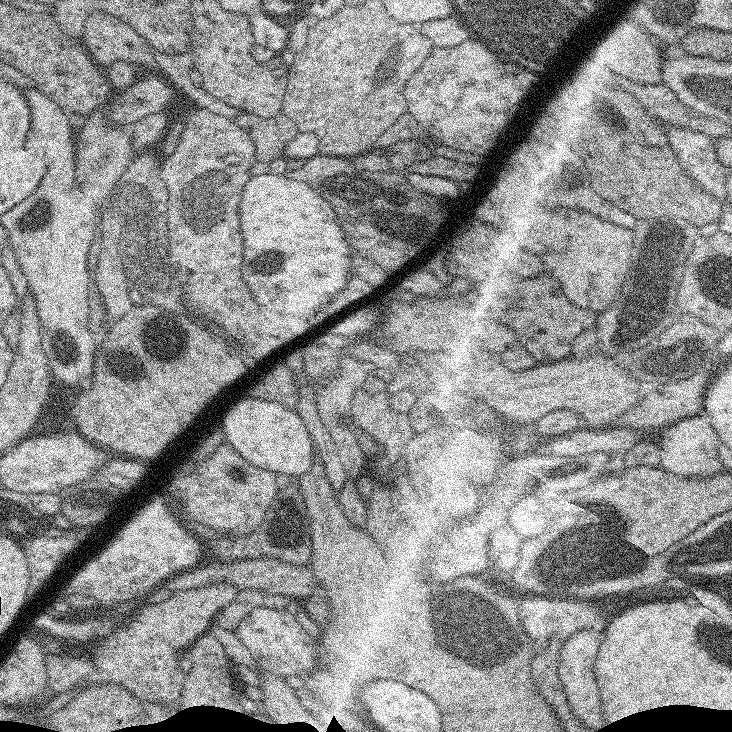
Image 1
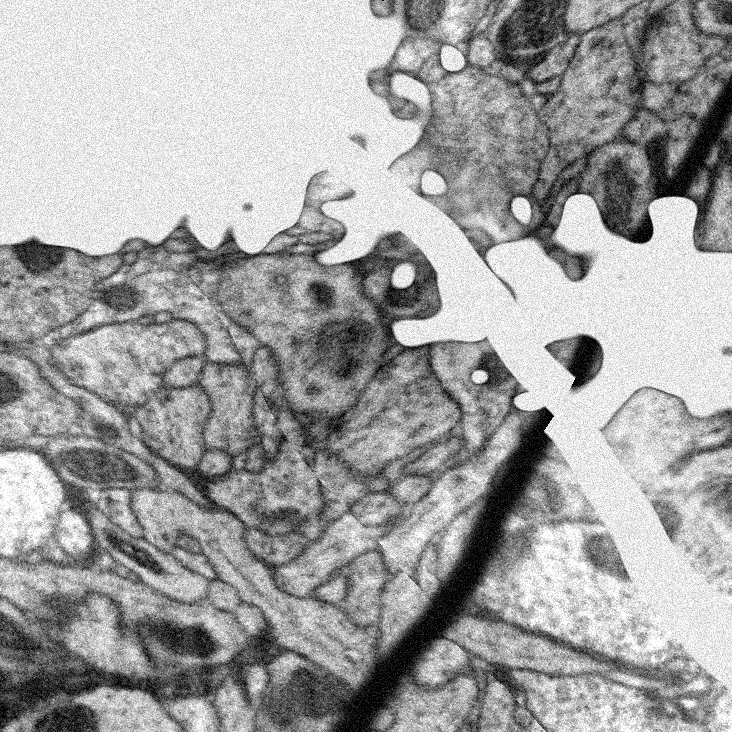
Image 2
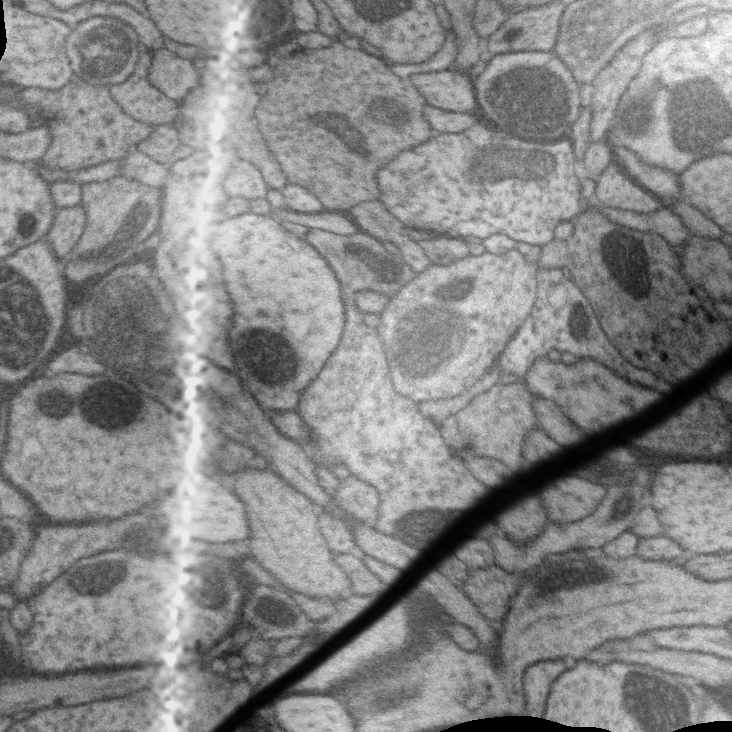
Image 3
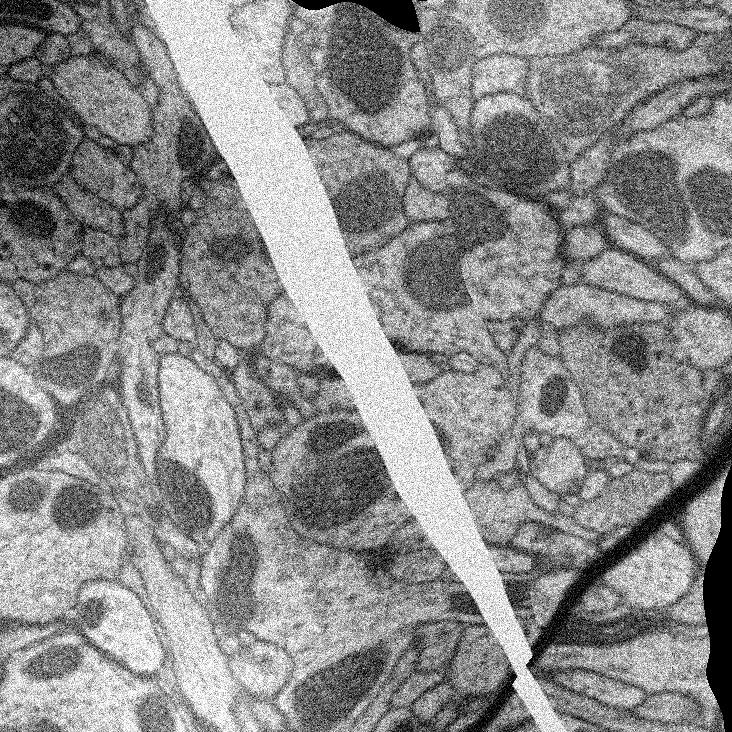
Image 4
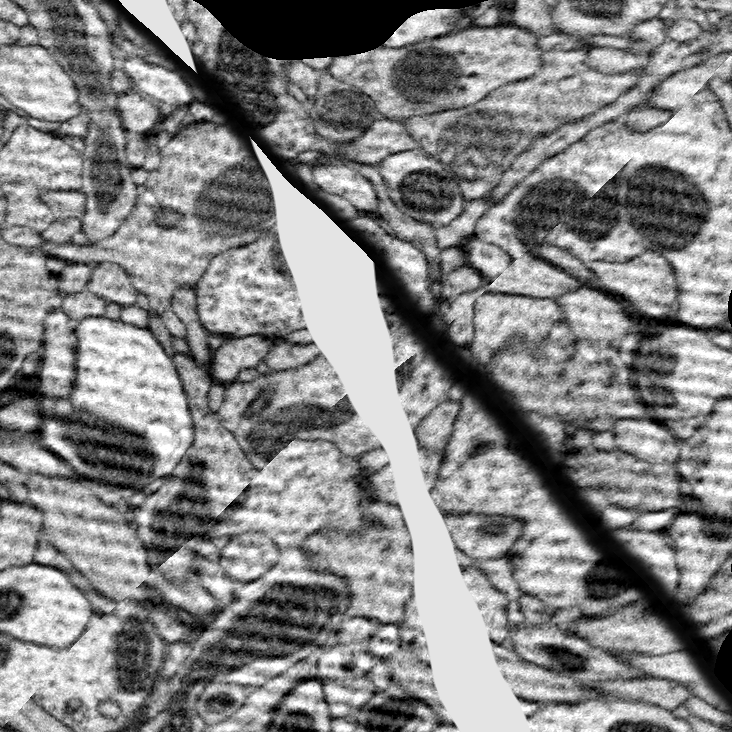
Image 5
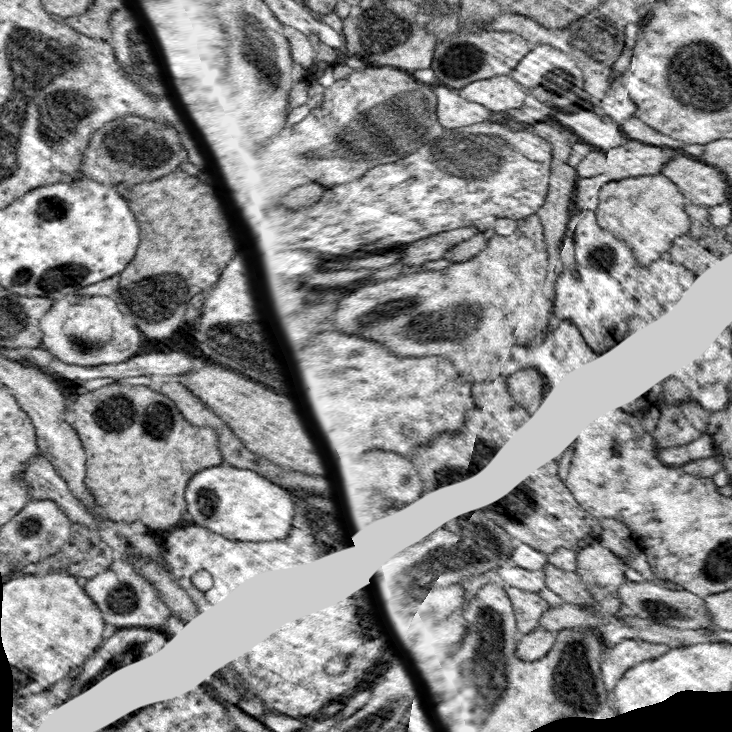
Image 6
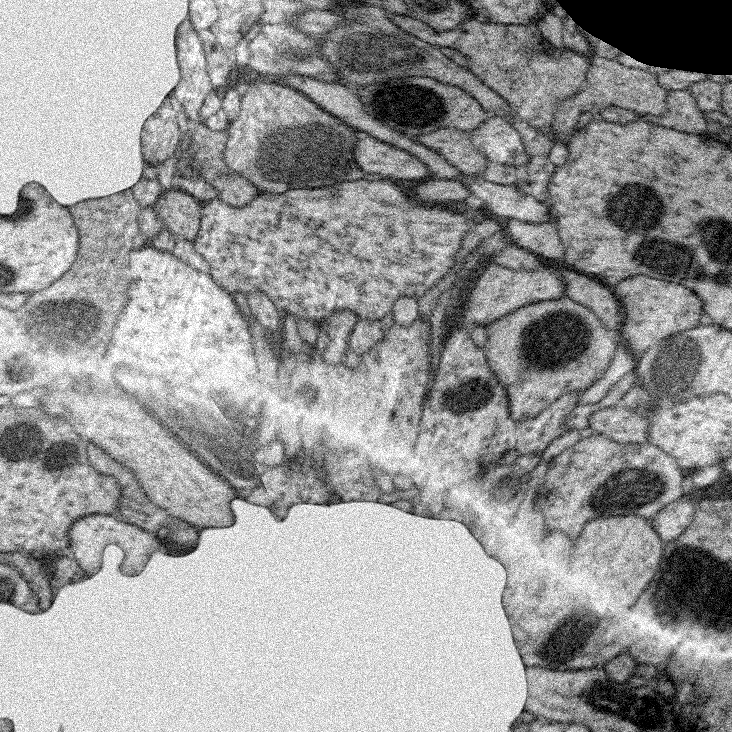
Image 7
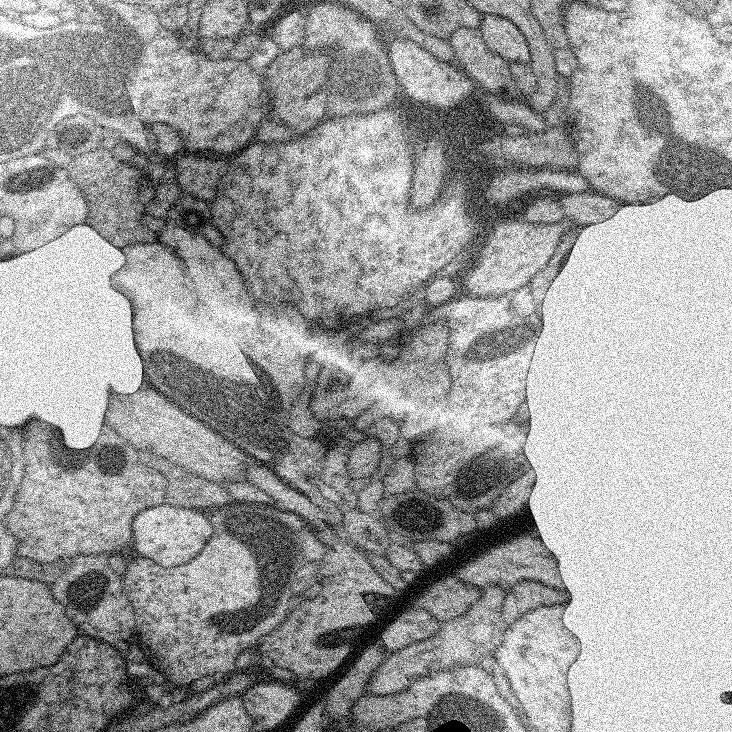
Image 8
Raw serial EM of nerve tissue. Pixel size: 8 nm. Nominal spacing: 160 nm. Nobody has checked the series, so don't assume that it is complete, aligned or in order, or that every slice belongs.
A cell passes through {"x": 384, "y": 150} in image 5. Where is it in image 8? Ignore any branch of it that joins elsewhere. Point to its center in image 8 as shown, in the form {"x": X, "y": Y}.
{"x": 436, "y": 5}

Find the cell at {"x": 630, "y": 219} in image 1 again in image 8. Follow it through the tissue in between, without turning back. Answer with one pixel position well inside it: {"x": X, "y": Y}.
{"x": 499, "y": 362}

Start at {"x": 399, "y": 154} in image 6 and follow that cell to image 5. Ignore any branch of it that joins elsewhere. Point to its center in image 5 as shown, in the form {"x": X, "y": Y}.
{"x": 215, "y": 189}

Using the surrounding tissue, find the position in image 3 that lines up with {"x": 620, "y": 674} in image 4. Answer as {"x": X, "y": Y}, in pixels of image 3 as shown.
{"x": 675, "y": 611}

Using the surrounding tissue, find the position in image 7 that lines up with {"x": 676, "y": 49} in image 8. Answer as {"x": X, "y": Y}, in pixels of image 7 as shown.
{"x": 665, "y": 150}

